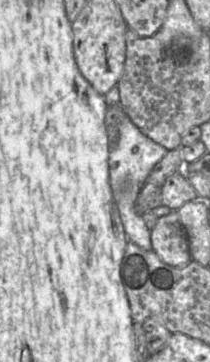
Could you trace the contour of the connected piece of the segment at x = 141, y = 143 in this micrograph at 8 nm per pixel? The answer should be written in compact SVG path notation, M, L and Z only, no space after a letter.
M124 118L119 126L119 139L110 149L109 184L113 201L119 213L128 242L135 243L143 250L151 250L151 231L143 217L136 212L136 200L153 167L167 154L168 150L144 135L129 118Z

